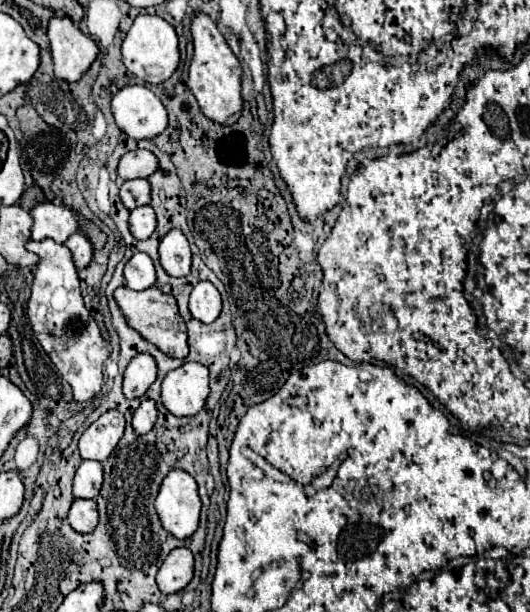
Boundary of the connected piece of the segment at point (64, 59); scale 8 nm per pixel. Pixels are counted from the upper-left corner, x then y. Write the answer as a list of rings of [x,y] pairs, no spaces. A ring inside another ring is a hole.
[[[53,16],[47,38],[53,56],[53,74],[57,80],[77,82],[99,54],[97,44],[85,36],[69,18]]]

